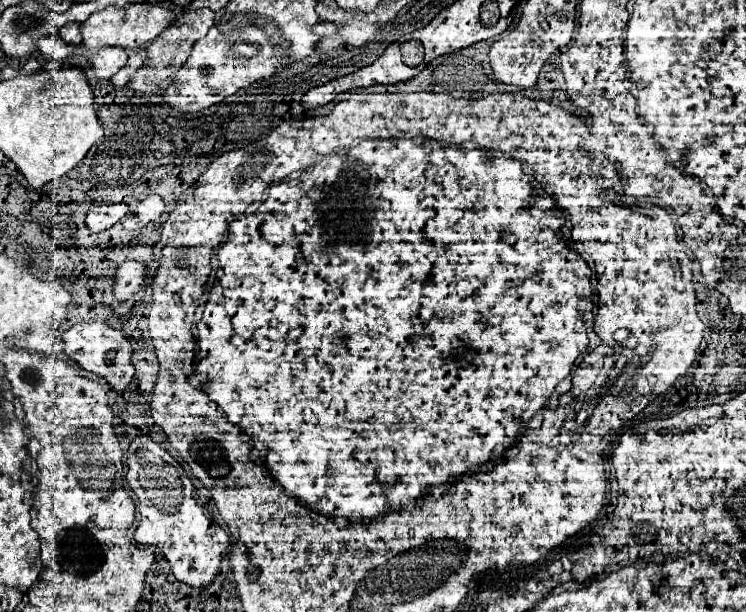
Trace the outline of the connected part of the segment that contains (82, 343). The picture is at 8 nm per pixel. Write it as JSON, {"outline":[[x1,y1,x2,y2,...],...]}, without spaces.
{"outline":[[102,320,80,322,80,324,74,324,72,328,68,328,62,334,62,338,64,338,64,354,70,360,78,362,84,370,88,370,92,374,98,374,98,376,106,378,108,384,114,390,118,390,118,392,126,390,126,386,130,384,130,380,134,376,134,366,130,362,130,358,132,358,132,346,124,338,122,330,116,330,116,328,108,326]]}

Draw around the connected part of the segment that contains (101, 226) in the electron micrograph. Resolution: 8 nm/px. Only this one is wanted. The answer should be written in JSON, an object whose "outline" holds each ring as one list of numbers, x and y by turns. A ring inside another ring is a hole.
{"outline":[[120,202,120,204,110,204,110,206,96,206,88,212,86,216,86,226,94,232,102,232,110,226,114,226,126,212,128,212,128,204]]}

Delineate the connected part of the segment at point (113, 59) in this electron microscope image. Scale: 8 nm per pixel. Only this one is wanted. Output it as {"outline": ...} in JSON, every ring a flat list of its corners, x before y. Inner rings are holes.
{"outline":[[110,46,110,48,102,48,98,50,92,58,90,64,94,68,94,74,98,78,112,78,128,60,128,54,122,46]]}

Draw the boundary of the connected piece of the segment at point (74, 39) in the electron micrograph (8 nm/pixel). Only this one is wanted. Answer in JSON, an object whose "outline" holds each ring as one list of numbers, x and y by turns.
{"outline":[[66,24,62,30,60,30,60,36,66,40,68,44,79,45,82,43,82,36,80,36,80,30,78,30,78,24]]}

